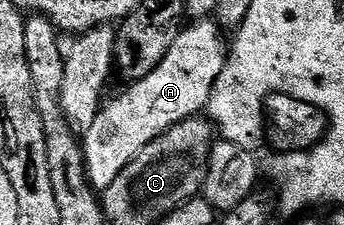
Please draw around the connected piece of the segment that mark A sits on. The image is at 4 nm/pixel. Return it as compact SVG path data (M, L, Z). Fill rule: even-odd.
M214 19L197 20L188 23L183 31L179 33L177 42L169 46L169 54L145 78L134 81L127 89L120 94L116 100L111 100L100 107L99 112L86 125L87 133L82 133L81 143L83 145L83 166L85 169L85 180L92 189L102 190L113 186L117 174L153 142L165 130L177 126L183 120L189 120L198 117L204 111L211 97L211 92L215 85L220 83L223 67L229 64L229 48L225 43L223 45L224 33L221 31L218 23Z

